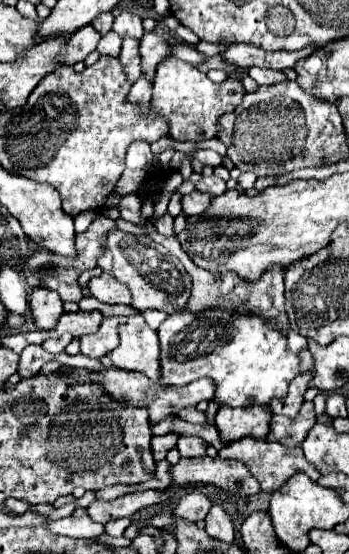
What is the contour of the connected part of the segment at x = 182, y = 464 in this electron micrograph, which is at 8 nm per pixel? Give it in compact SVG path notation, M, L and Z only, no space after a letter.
M182 457L176 465L170 467L170 477L176 485L214 485L238 497L260 493L258 481L250 475L248 467L232 459Z

